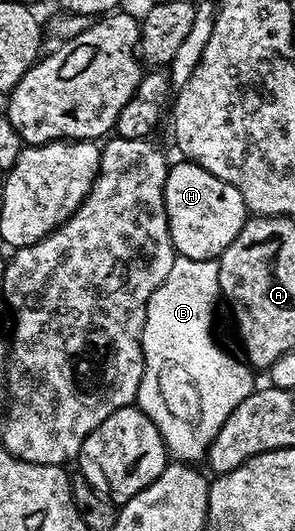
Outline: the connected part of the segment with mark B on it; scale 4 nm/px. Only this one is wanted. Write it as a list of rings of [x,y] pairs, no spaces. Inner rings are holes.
[[[177,256],[174,266],[170,266],[170,274],[166,274],[166,282],[162,282],[162,286],[150,294],[140,339],[144,373],[138,386],[135,407],[142,409],[146,418],[158,426],[158,434],[162,434],[169,457],[173,461],[191,465],[207,457],[214,438],[218,438],[218,430],[222,430],[222,422],[226,422],[226,418],[230,418],[230,414],[234,414],[234,410],[238,410],[240,403],[254,390],[253,371],[239,359],[236,361],[230,353],[223,352],[219,342],[212,337],[212,315],[216,312],[216,300],[218,304],[221,299],[219,269],[216,260]]]

